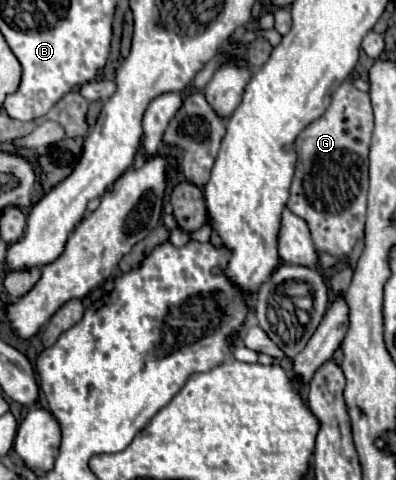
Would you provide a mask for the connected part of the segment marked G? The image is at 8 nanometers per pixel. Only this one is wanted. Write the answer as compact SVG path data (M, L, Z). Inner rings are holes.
M345 81L337 87L327 111L309 123L295 141L297 165L287 207L307 223L317 251L329 253L341 263L347 261L355 243L363 237L371 133L373 109L369 93Z

